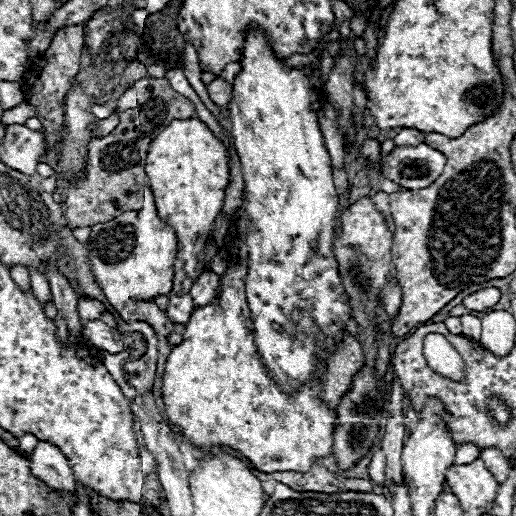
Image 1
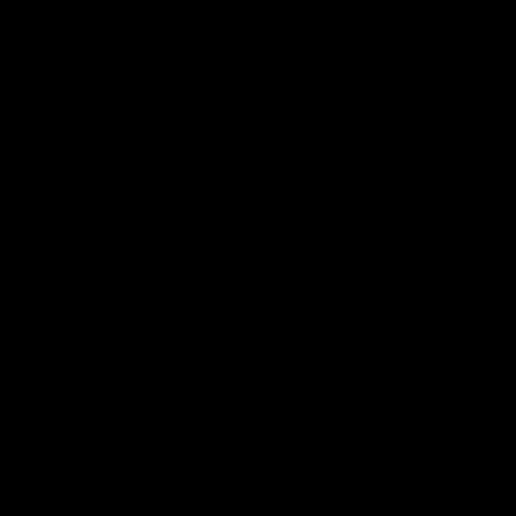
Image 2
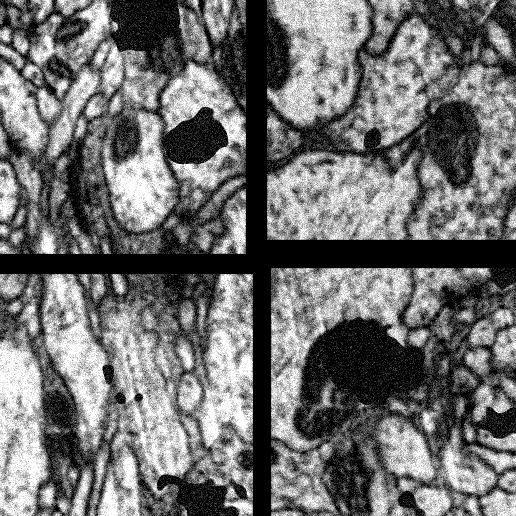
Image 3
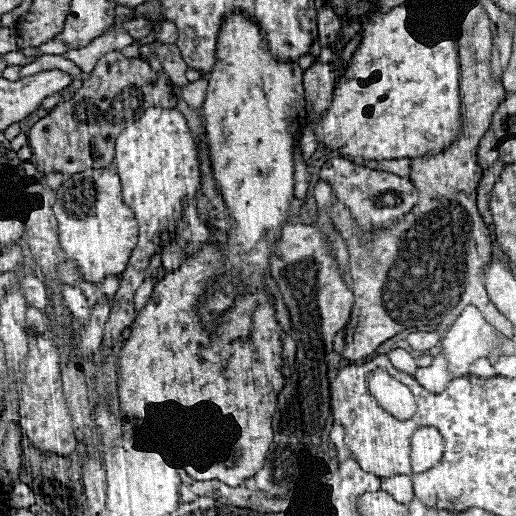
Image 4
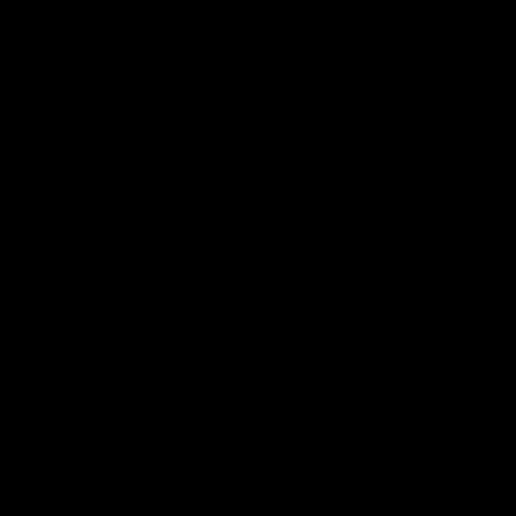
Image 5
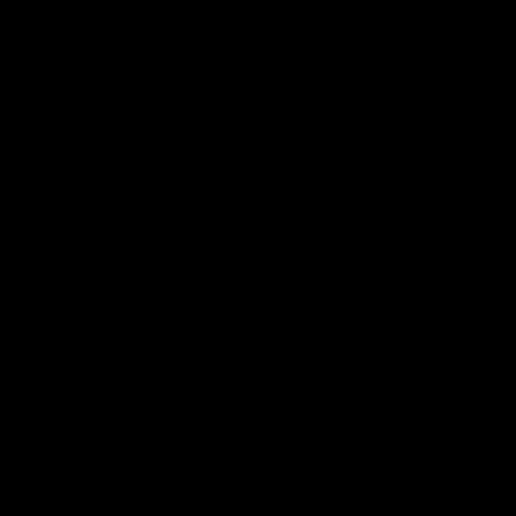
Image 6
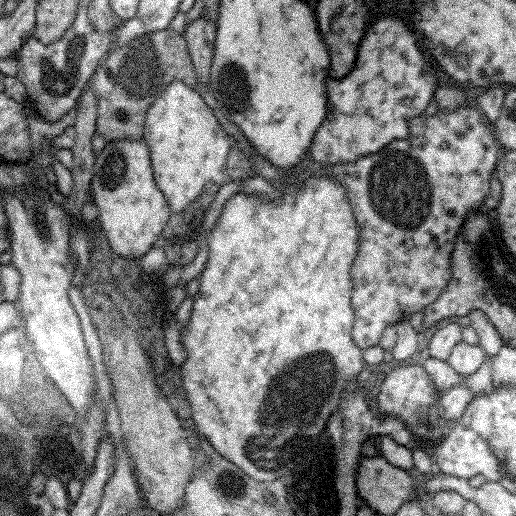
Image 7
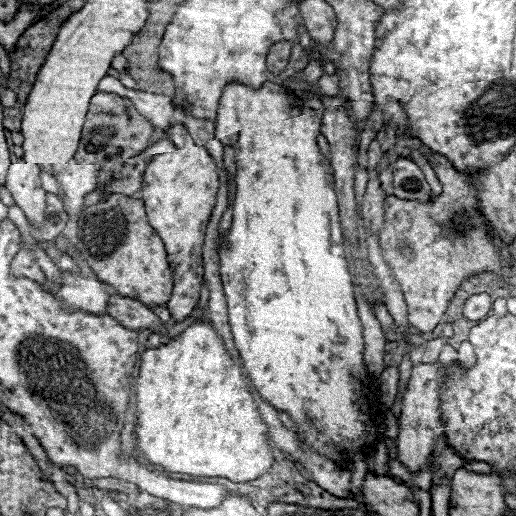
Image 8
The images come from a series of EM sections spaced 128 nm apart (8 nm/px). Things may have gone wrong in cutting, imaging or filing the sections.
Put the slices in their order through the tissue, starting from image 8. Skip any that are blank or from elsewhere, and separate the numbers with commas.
8, 1, 4, 7, 3

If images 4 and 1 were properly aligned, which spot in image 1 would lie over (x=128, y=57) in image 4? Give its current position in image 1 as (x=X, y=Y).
(x=149, y=63)

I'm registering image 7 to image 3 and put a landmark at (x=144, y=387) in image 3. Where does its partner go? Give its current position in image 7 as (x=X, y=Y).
(x=139, y=383)

